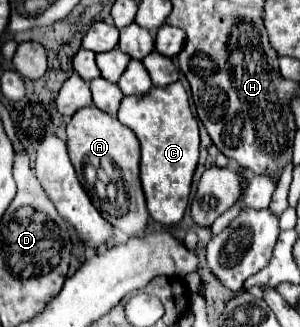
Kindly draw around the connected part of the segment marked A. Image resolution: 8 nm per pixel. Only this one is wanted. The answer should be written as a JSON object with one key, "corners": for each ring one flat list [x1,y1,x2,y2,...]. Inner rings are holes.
{"corners":[[96,106,82,108,78,110,70,124,66,126,68,132,68,154,70,160,76,168,76,174,84,186,84,190,90,194,92,204,100,210,100,214,118,230,122,230,128,236,144,234,146,222,148,222,148,210,146,210,146,200,144,192,140,186,140,176,138,176,138,164,140,164,140,144,138,138,130,128,118,122,118,118,104,114,102,110,96,110],[86,168,94,168,98,180,98,172,104,170,108,176,106,190,94,190,90,186,94,180,86,178]]}

